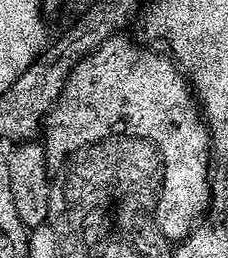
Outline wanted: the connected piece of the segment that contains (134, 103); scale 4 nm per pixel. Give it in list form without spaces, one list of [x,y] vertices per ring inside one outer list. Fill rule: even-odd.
[[[123,35],[107,37],[96,49],[90,50],[76,62],[66,79],[58,101],[46,115],[44,122],[44,148],[46,157],[82,157],[82,129],[98,129],[98,133],[110,133],[110,129],[130,129],[130,133],[142,133],[142,137],[154,137],[166,153],[166,189],[162,189],[162,205],[158,205],[158,221],[171,241],[185,240],[196,225],[201,213],[207,212],[212,196],[212,146],[202,110],[190,88],[186,74],[165,52],[141,49]]]

